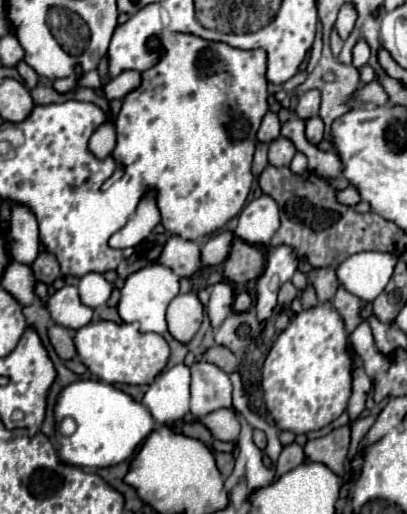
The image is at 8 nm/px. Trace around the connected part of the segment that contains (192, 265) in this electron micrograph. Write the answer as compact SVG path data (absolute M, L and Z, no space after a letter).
M171 237L163 245L163 253L157 263L171 267L179 277L191 277L203 267L201 249L195 241L185 241L181 237Z

